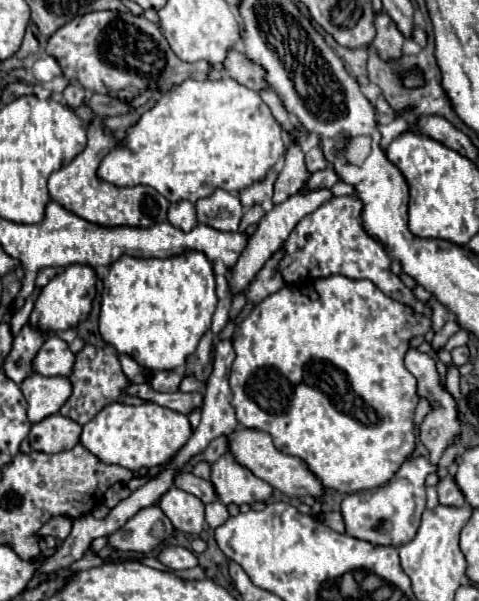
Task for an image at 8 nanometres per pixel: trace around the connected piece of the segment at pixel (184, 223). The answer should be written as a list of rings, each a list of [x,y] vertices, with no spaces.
[[[179,200],[175,204],[169,206],[169,222],[183,230],[183,232],[189,232],[195,224],[197,224],[197,216],[195,216],[195,206],[187,200]]]

